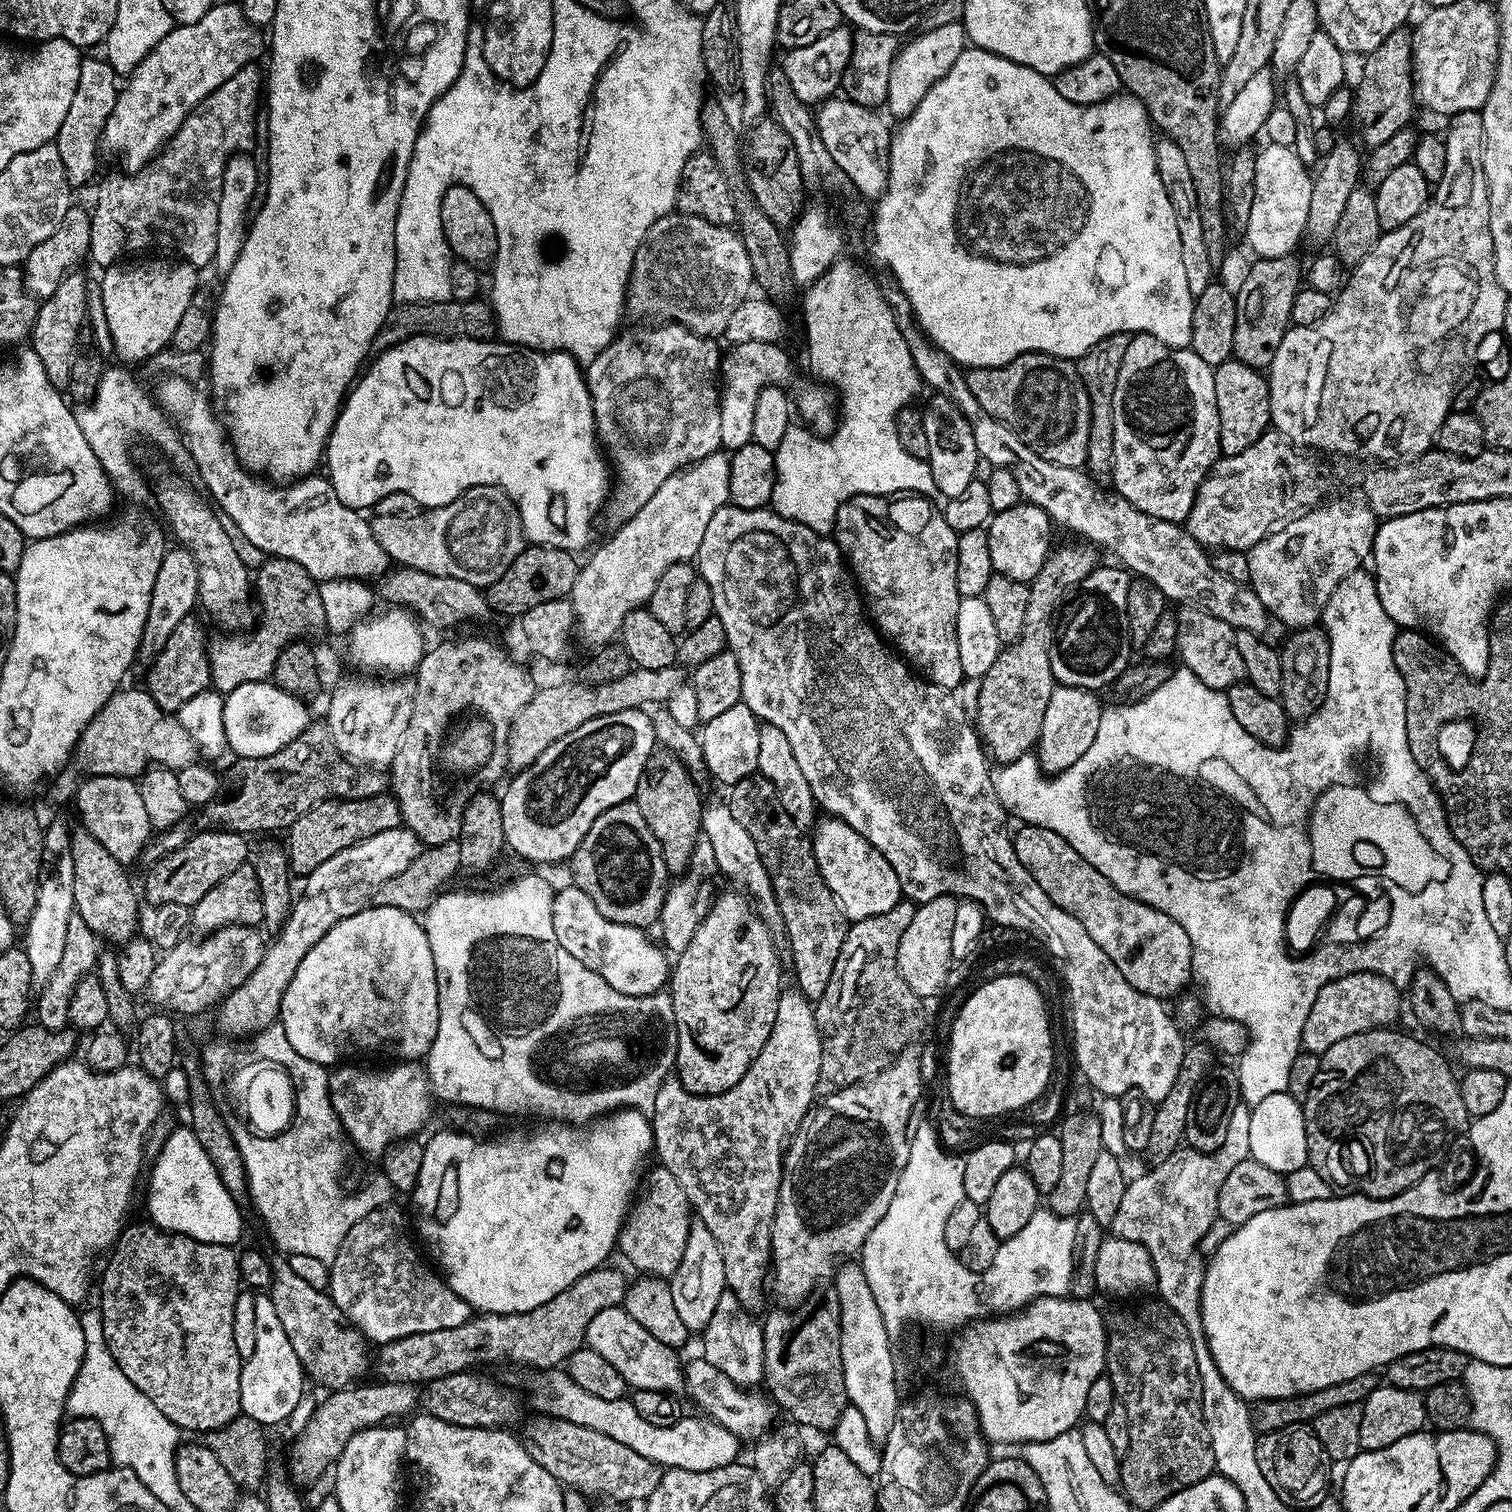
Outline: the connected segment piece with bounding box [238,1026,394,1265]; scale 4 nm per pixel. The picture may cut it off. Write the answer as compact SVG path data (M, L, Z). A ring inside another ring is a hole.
M279 1026L257 1032L256 1036L260 1042L250 1043L254 1046L268 1046L270 1050L274 1050L272 1060L280 1064L280 1076L276 1074L274 1080L268 1080L268 1084L274 1082L274 1126L264 1126L266 1138L250 1138L254 1150L260 1152L242 1153L242 1148L238 1148L248 1179L247 1195L252 1196L252 1202L260 1211L261 1218L268 1223L268 1232L272 1235L273 1242L284 1251L281 1253L310 1254L310 1258L318 1258L331 1265L350 1226L366 1218L370 1210L393 1203L394 1193L383 1174L376 1174L373 1180L366 1181L357 1192L352 1192L349 1196L340 1189L340 1175L344 1172L344 1148L336 1141L342 1136L342 1129L340 1117L336 1115L336 1107L332 1105L328 1093L329 1069L318 1062L310 1062L310 1058L302 1058L302 1054L298 1054L298 1050L290 1046L290 1038L286 1038L283 1028Z

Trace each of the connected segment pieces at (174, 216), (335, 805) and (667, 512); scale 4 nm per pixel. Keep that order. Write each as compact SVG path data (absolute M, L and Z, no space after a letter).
M255 63L247 64L234 78L222 82L218 90L212 93L197 106L191 114L182 122L182 126L171 136L168 143L140 169L139 172L123 174L124 176L108 176L100 184L100 193L96 196L96 209L91 209L92 233L90 234L90 246L88 256L94 263L100 264L101 269L112 267L113 264L123 261L127 252L136 252L141 248L144 254L167 254L172 258L179 258L181 261L193 264L198 270L204 270L207 264L211 265L216 259L216 247L218 246L218 202L222 198L222 174L226 170L228 159L237 154L244 154L249 151L248 147L256 140L256 111L262 108L262 93L266 88L266 76L263 71L256 69Z
M374 794L365 800L323 800L321 804L315 804L306 814L302 814L291 828L287 829L288 867L300 878L305 878L326 862L334 854L371 838L384 830L394 830L401 827L400 803L391 794Z
M723 451L710 454L696 464L689 464L675 472L658 491L654 498L634 514L624 524L615 529L616 532L588 561L580 564L580 573L572 587L571 602L572 614L578 625L578 636L591 646L601 646L617 639L622 618L635 608L647 605L650 594L654 594L654 586L666 570L675 564L686 564L695 561L698 550L702 546L702 537L706 535L706 526L710 526L710 518L720 508L729 503L730 494L730 459Z

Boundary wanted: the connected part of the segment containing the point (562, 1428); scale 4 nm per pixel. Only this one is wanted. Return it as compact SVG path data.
M538 1414L534 1416L524 1428L522 1443L524 1448L542 1466L542 1470L550 1470L554 1478L562 1486L585 1494L593 1492L596 1496L613 1496L616 1500L640 1500L647 1501L650 1494L654 1494L654 1486L660 1484L661 1467L650 1462L650 1458L642 1458L642 1454L630 1450L630 1446L622 1446L622 1442L614 1442L606 1434L598 1434L598 1430L590 1430L586 1426L578 1426L574 1422L559 1420L557 1416Z

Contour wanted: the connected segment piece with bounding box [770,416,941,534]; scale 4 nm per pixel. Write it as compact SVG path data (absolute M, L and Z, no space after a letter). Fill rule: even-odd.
M868 416L868 436L839 436L835 431L827 438L798 438L794 442L785 442L782 455L776 459L776 481L774 482L774 490L772 491L772 499L770 507L772 511L779 514L782 518L798 522L802 526L810 526L810 530L821 534L828 534L836 527L836 515L840 506L852 496L887 496L893 494L915 494L923 496L933 502L941 499L938 486L934 482L934 474L930 470L927 460L919 460L910 454L906 454L906 450L902 450L902 442L898 442L898 430L896 429L896 416Z

